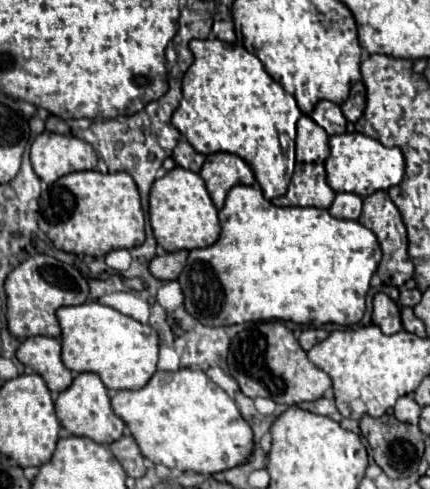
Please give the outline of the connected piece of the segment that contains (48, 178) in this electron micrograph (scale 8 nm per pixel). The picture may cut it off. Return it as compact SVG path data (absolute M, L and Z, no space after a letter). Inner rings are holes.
M45 130L31 144L31 166L43 182L53 184L65 174L95 170L97 152L85 140Z

